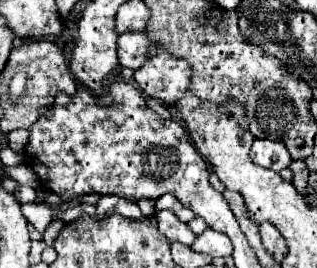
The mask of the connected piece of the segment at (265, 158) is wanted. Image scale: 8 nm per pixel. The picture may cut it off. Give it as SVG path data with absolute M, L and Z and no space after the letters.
M268 138L254 140L252 150L250 150L250 158L254 164L270 168L274 172L288 168L288 164L292 162L286 146L282 146L282 142L278 142L278 140L268 140Z

